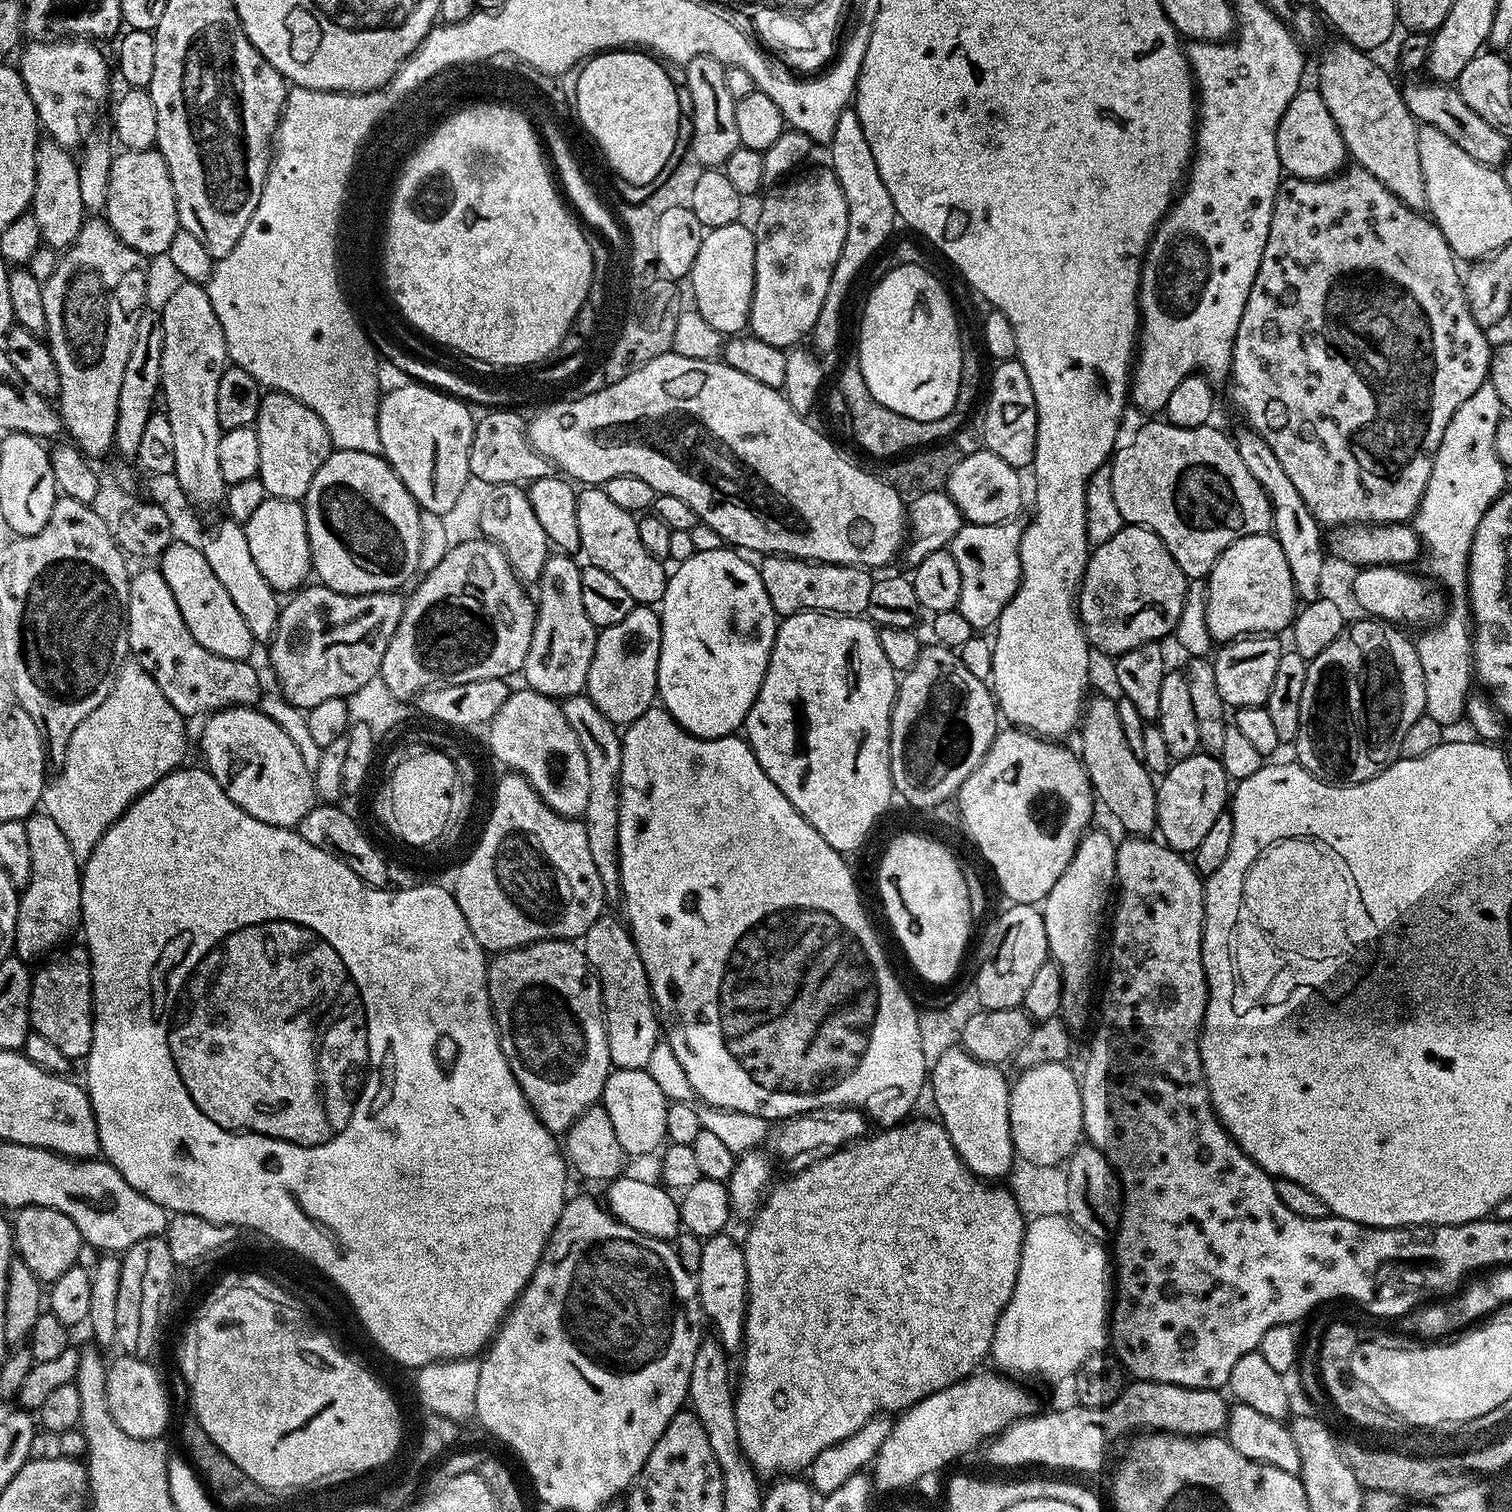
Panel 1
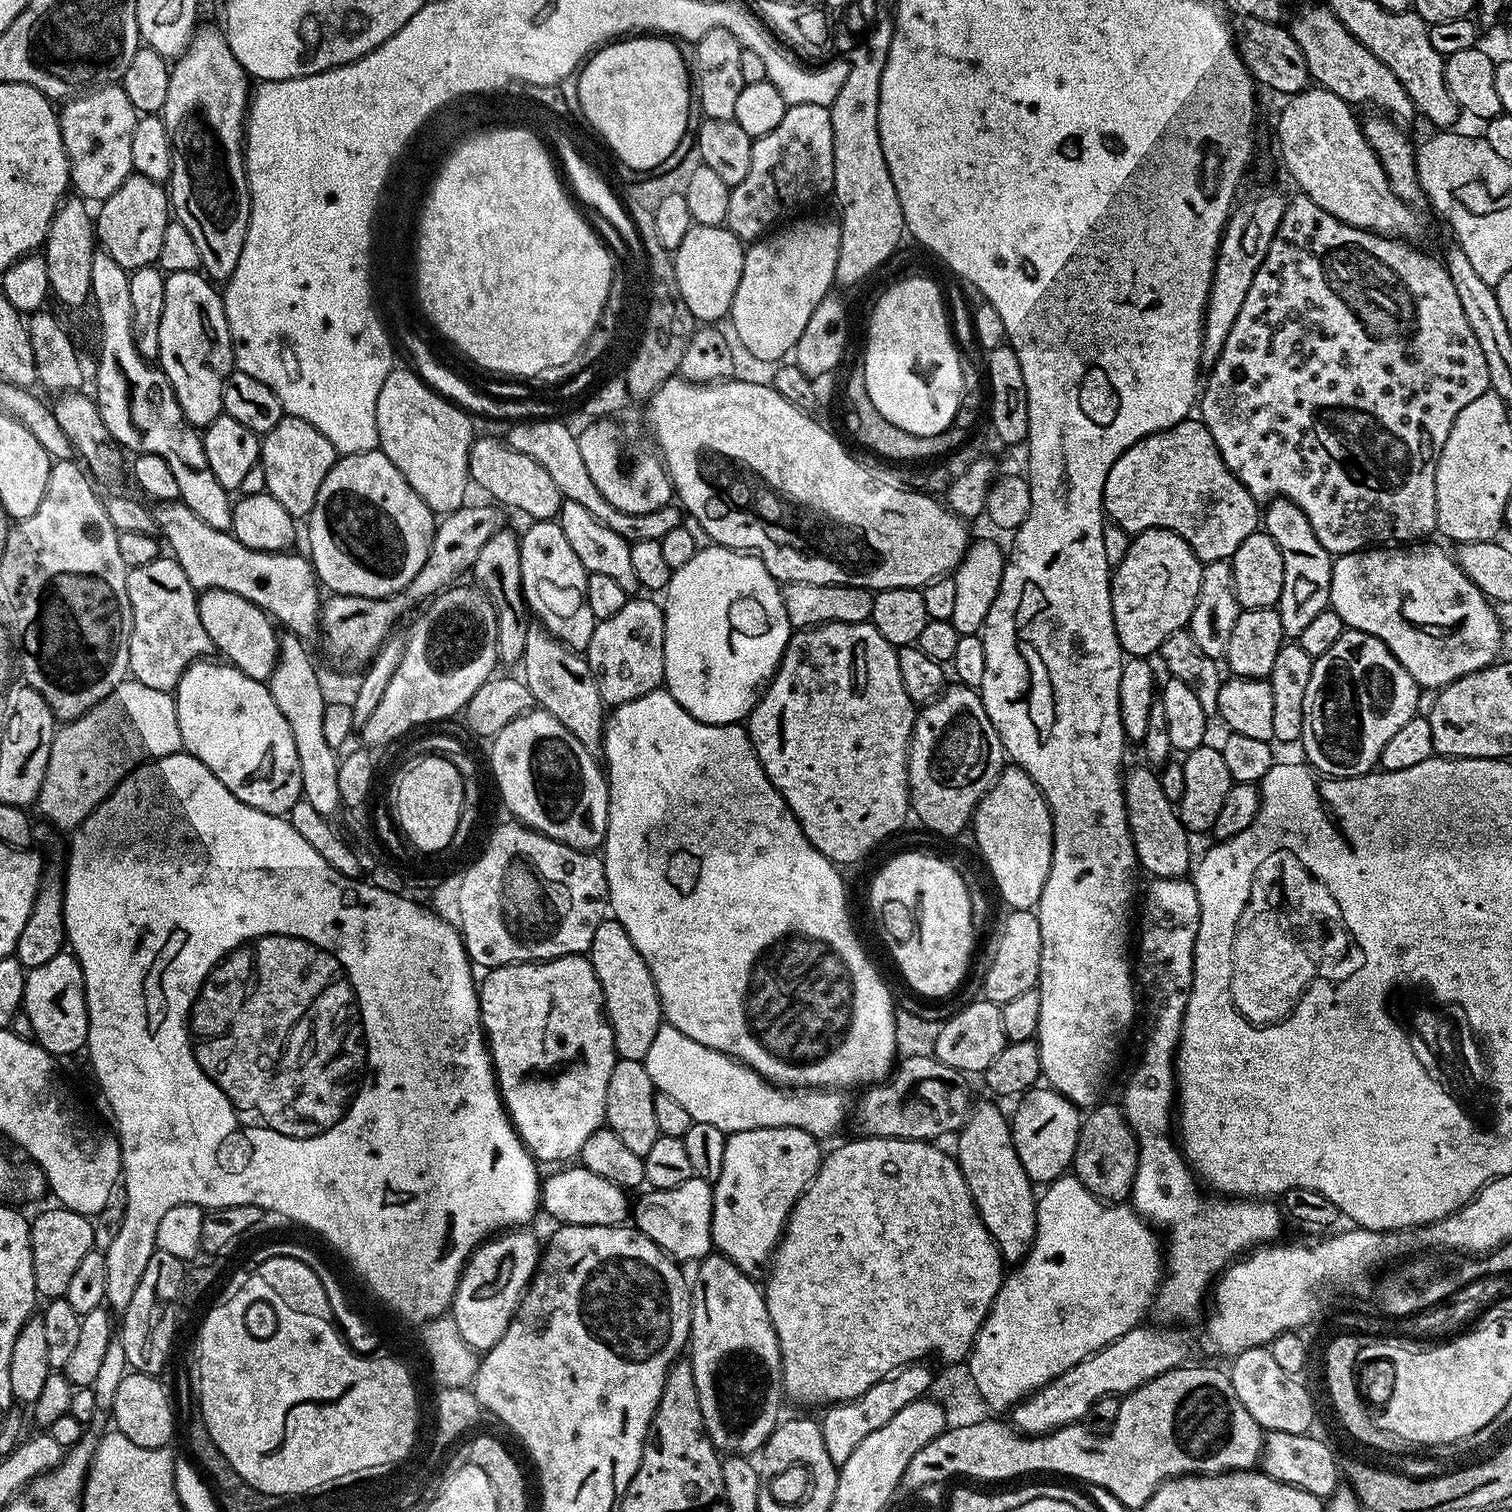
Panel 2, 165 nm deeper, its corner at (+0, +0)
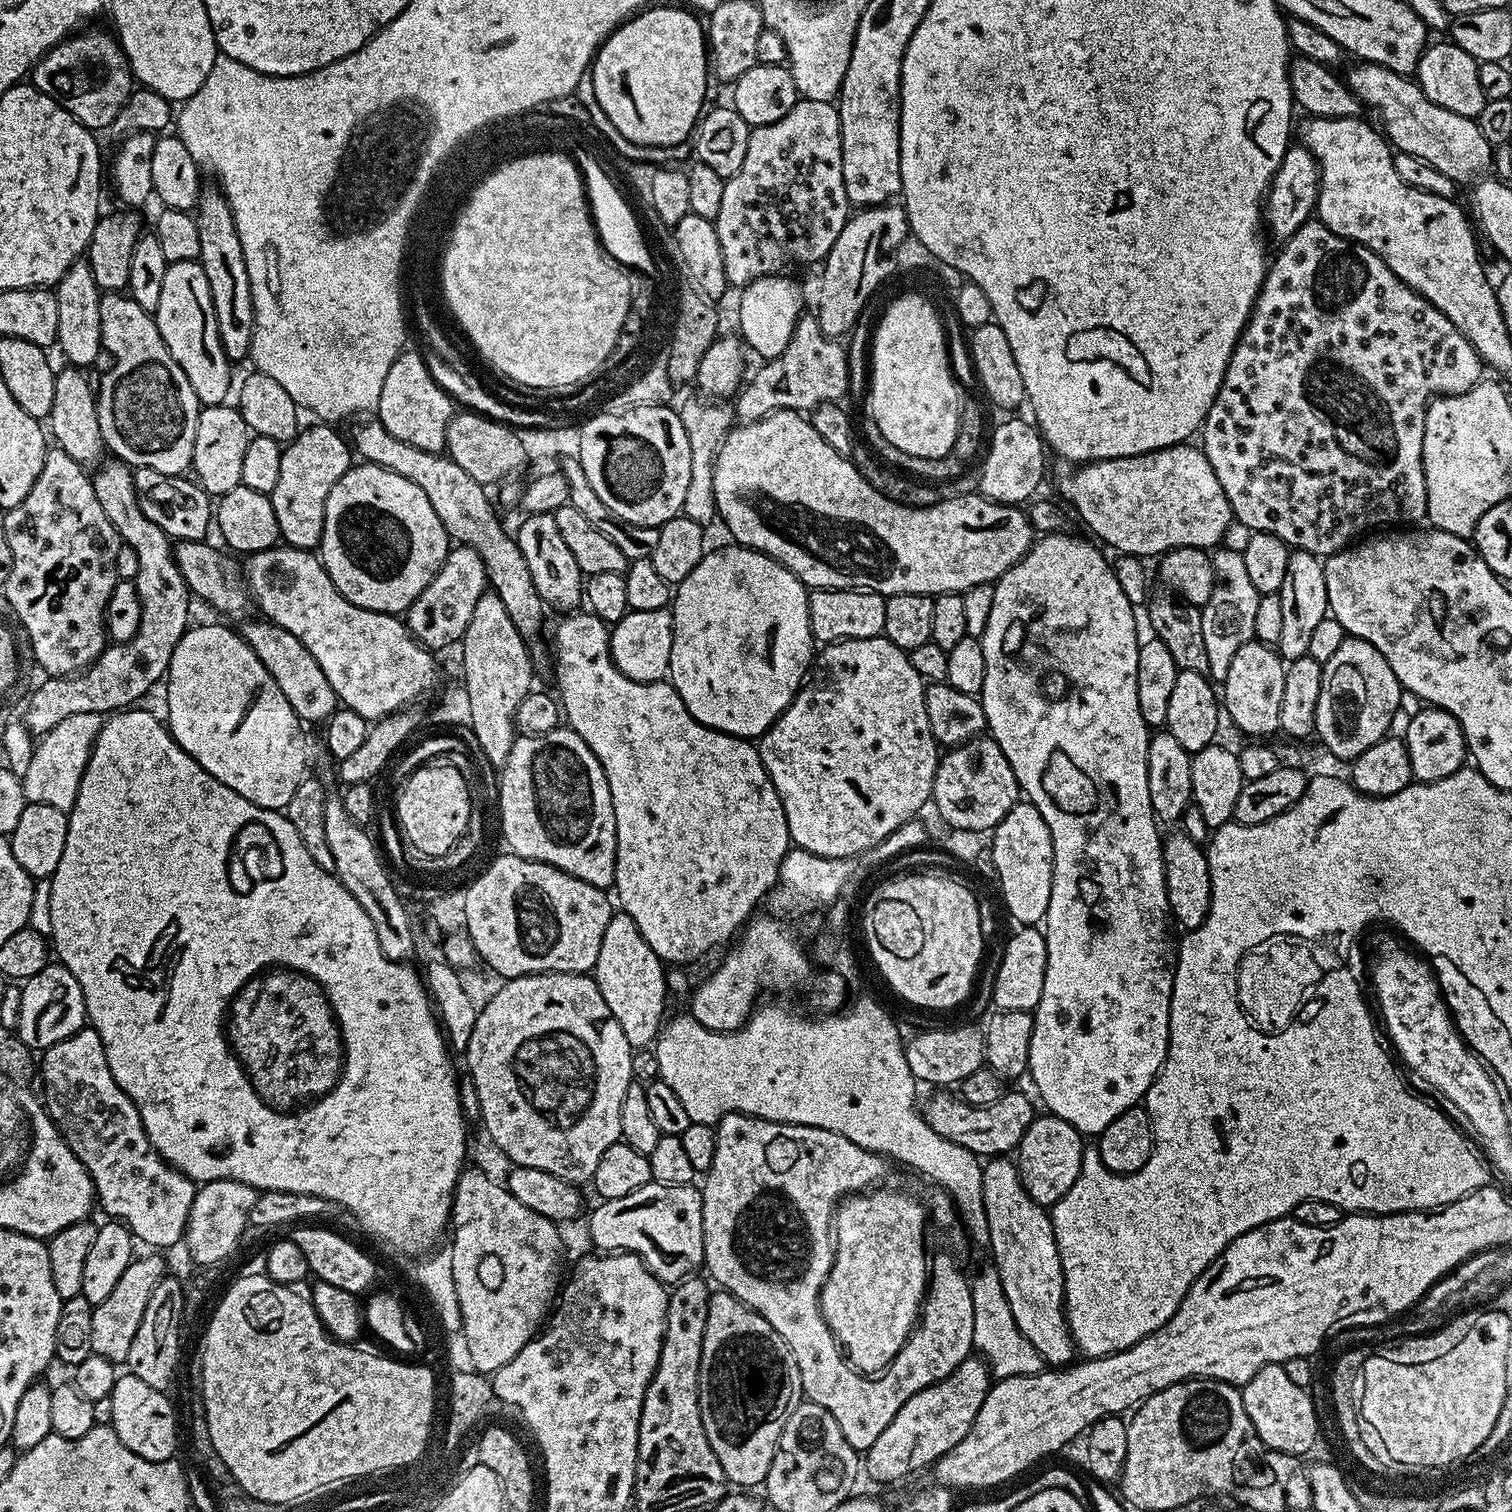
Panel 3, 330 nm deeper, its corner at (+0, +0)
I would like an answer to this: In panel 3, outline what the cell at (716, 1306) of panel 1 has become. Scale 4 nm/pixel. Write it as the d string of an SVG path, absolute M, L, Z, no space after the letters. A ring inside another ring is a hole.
M723 1290L713 1291L708 1298L706 1330L702 1338L702 1358L698 1374L698 1398L706 1438L718 1462L722 1462L722 1470L729 1481L733 1485L763 1485L768 1479L778 1438L790 1414L794 1414L794 1410L805 1399L802 1374L782 1334L778 1334L778 1330L774 1330L774 1326L770 1326L770 1322L766 1322L762 1314L753 1312L737 1296Z

